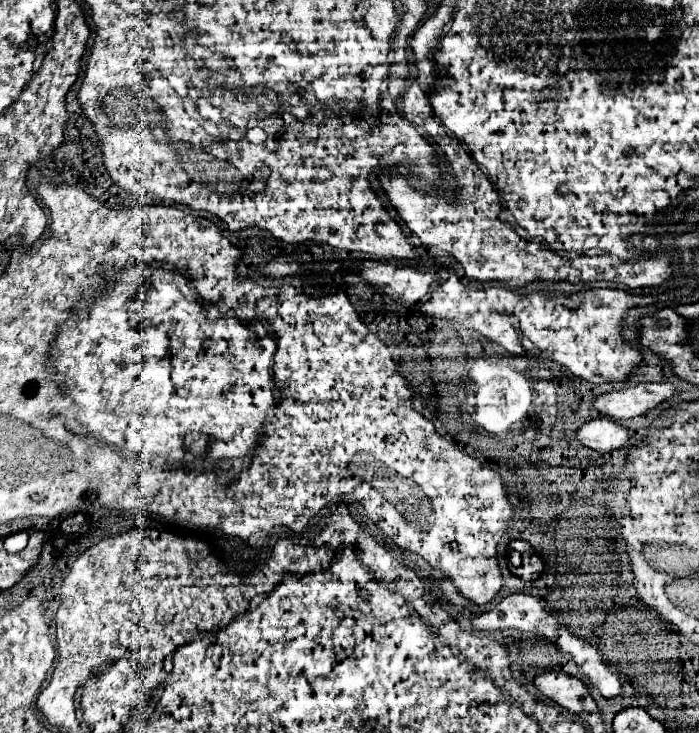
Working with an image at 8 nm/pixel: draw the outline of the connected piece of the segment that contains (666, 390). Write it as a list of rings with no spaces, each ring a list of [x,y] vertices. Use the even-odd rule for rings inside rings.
[[[632,384],[630,388],[612,390],[594,398],[594,408],[610,420],[642,416],[656,404],[674,394],[674,384]]]

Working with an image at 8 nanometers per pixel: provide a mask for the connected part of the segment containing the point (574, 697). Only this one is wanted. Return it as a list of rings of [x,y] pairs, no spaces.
[[[548,670],[534,678],[534,686],[542,696],[546,696],[548,700],[556,702],[558,706],[566,708],[572,714],[598,712],[596,702],[592,700],[586,686],[578,678],[572,678],[564,672]]]

